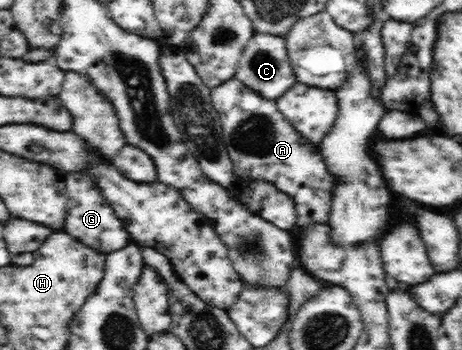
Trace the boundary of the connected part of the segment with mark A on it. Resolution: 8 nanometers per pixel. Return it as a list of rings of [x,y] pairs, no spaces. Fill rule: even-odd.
[[[234,78],[213,88],[211,101],[218,111],[235,177],[274,184],[294,201],[297,226],[303,230],[317,223],[328,223],[336,177],[329,171],[320,146],[305,140],[278,111],[276,100],[268,100]]]

